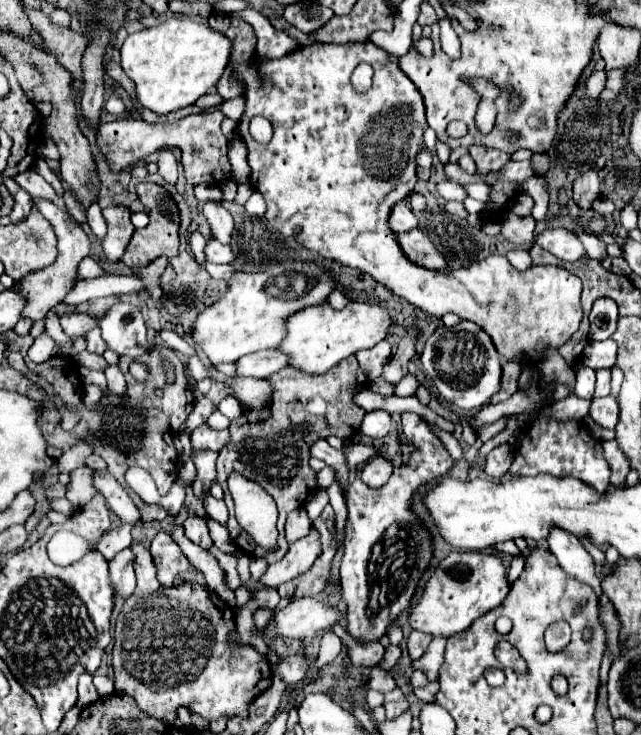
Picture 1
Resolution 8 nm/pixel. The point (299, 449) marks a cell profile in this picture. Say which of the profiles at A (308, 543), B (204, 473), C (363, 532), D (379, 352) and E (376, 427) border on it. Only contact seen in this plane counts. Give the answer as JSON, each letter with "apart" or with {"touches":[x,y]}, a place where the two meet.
{"A":"apart","B":{"touches":[215,466]},"C":{"touches":[310,446]},"D":{"touches":[361,369]},"E":{"touches":[362,421]}}

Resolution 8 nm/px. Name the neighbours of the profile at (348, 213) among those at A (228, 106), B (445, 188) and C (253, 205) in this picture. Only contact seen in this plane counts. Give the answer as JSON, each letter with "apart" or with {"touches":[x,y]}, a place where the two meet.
{"A":{"touches":[244,108]},"B":"apart","C":{"touches":[263,198]}}

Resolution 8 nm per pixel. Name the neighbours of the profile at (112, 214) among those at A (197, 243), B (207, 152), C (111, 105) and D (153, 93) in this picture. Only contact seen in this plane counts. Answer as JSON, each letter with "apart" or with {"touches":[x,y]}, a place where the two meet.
{"A":"apart","B":"apart","C":"apart","D":"apart"}

